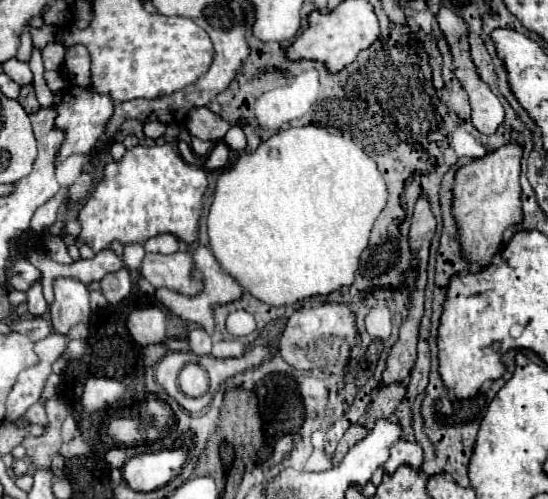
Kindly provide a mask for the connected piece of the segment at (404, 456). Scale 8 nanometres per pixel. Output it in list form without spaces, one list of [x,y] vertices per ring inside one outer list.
[[[397,440],[397,444],[393,444],[393,448],[389,448],[389,460],[383,464],[383,470],[387,474],[393,474],[395,468],[399,468],[403,464],[419,470],[421,462],[423,462],[423,450],[417,442]]]

